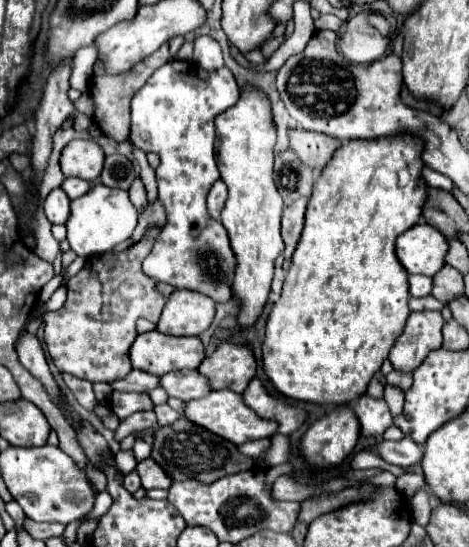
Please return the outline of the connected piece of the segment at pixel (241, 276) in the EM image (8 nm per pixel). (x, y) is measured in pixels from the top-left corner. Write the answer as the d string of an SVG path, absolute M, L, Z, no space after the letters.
M246 85L238 105L216 117L216 135L218 169L222 181L228 185L228 201L222 209L220 221L228 231L230 247L236 257L234 283L230 287L240 303L238 329L244 331L254 327L262 315L274 277L274 259L284 251L284 241L280 237L280 217L284 205L272 177L276 127L272 123L268 97L260 89Z

